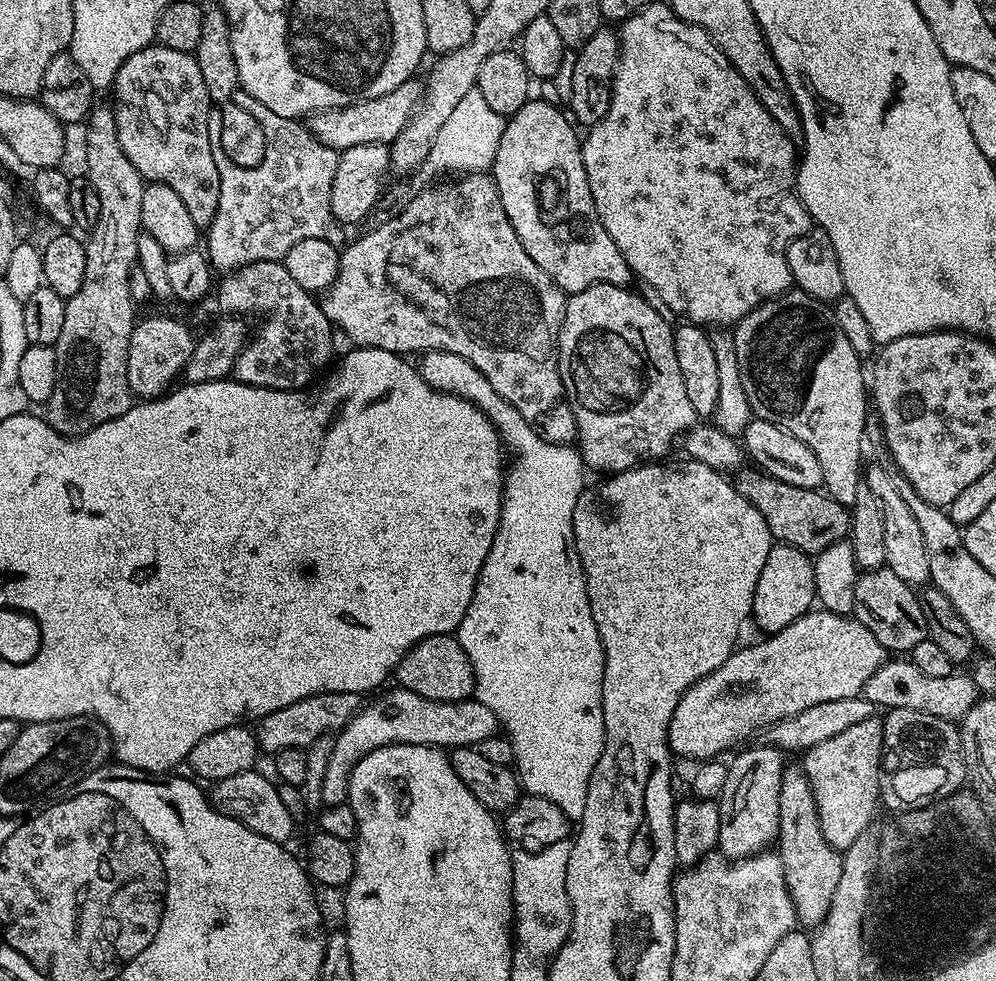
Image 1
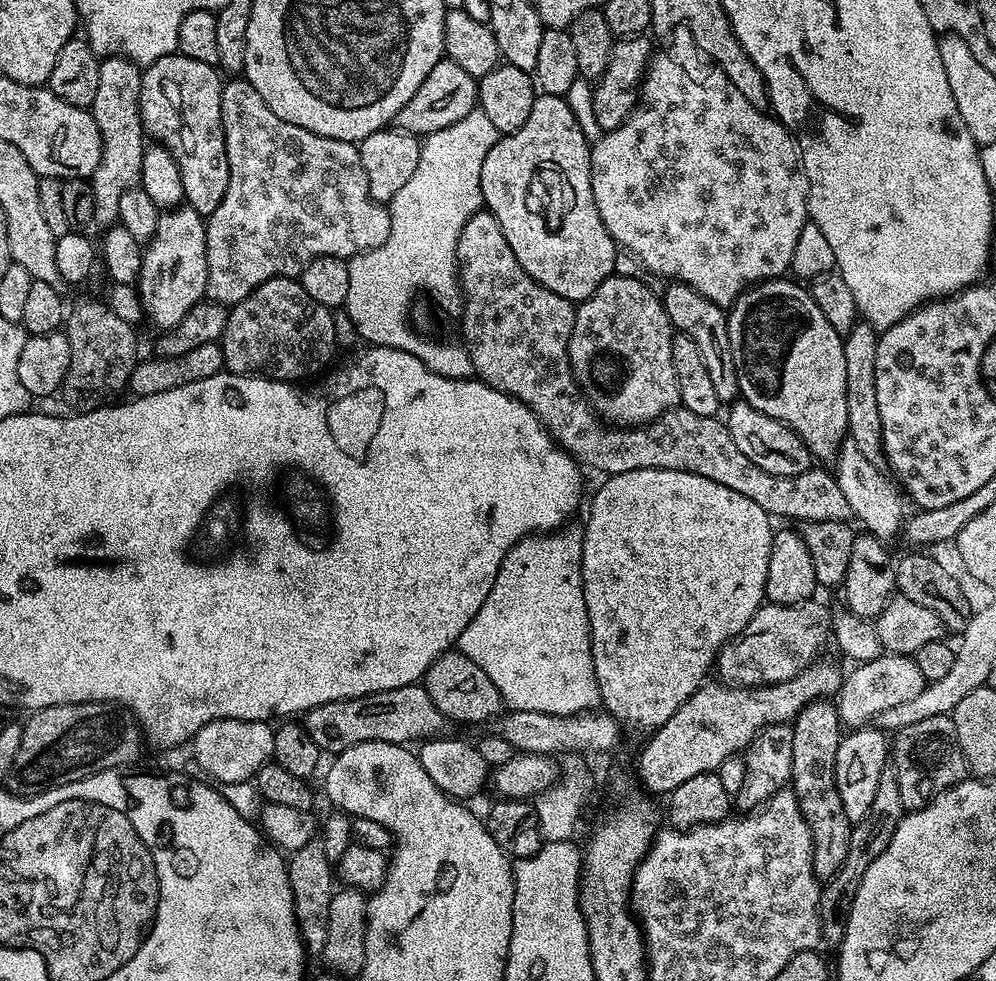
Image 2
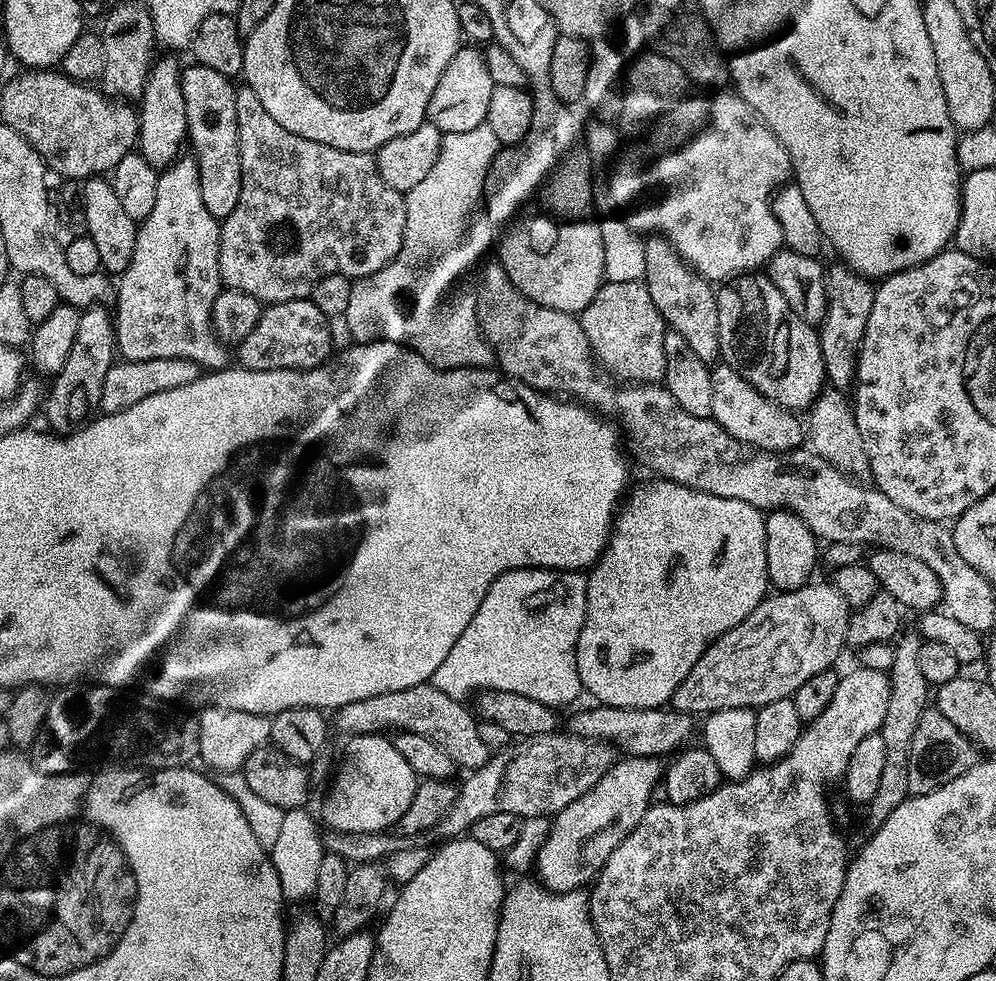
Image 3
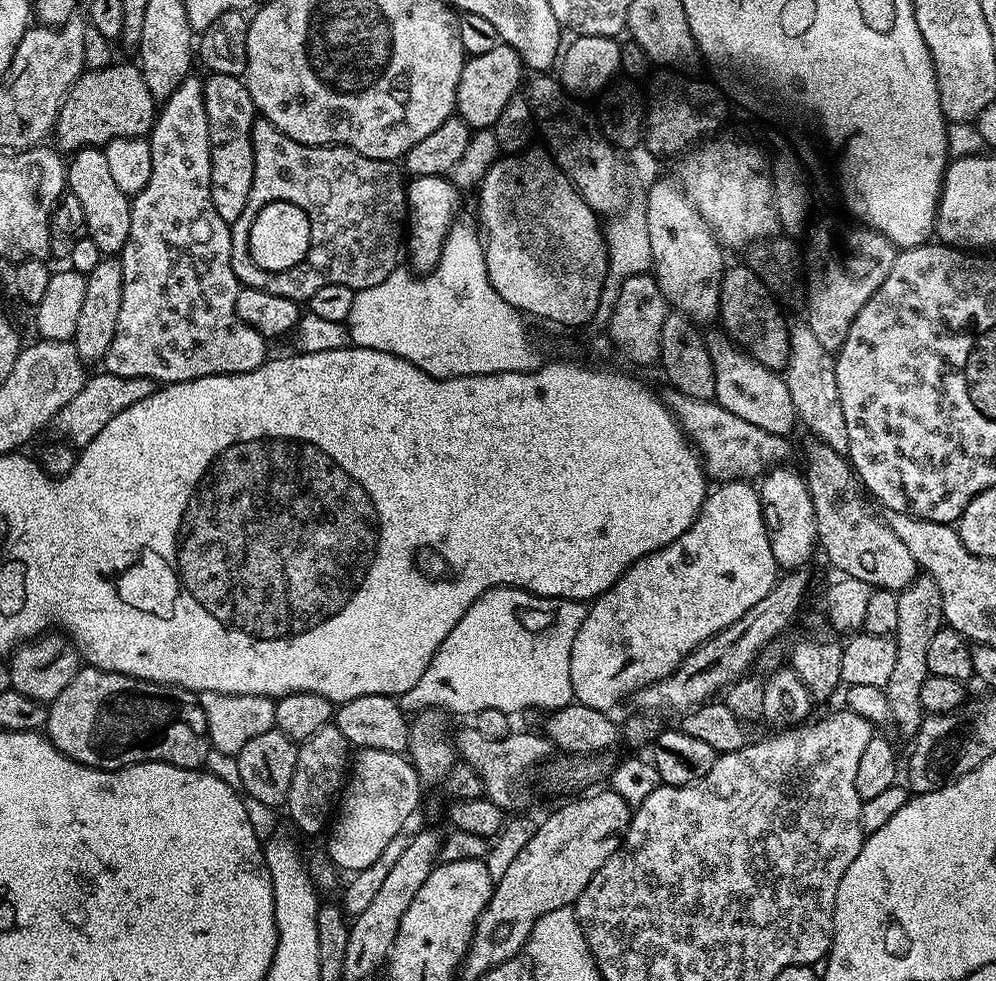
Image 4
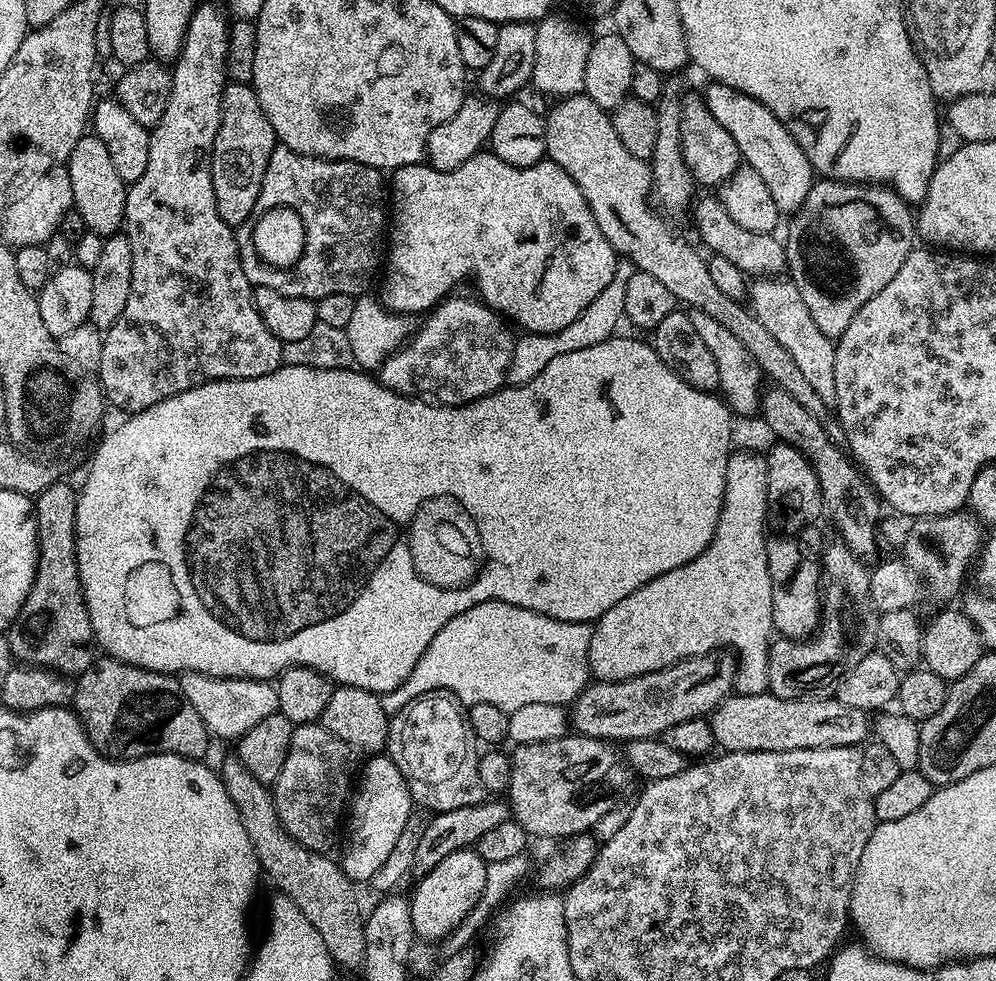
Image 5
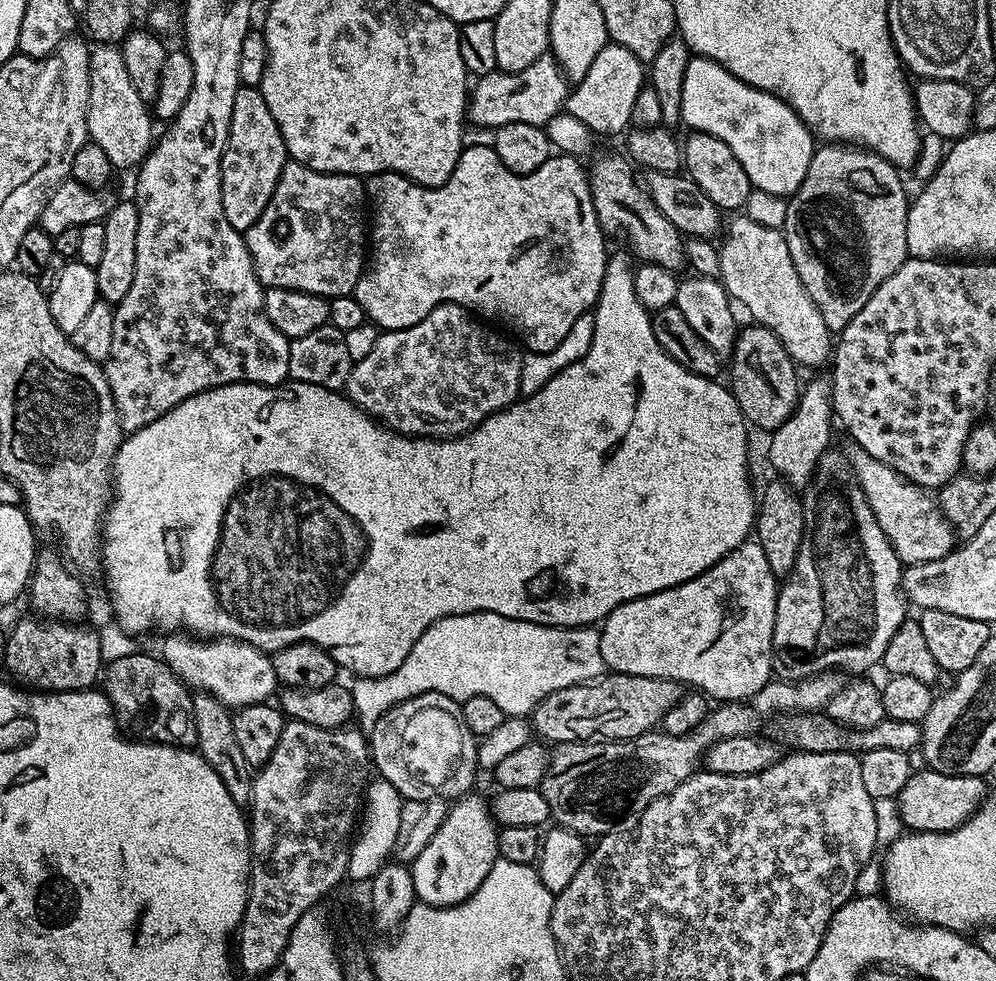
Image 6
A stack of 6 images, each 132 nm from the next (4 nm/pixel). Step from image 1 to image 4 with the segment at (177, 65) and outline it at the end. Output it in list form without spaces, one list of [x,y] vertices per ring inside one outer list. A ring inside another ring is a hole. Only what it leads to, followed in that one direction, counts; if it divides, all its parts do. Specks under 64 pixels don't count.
[[[211,73],[204,80],[206,118],[210,126],[210,198],[218,218],[235,225],[246,210],[246,198],[254,186],[254,146],[252,124],[258,118],[247,83],[239,76]]]

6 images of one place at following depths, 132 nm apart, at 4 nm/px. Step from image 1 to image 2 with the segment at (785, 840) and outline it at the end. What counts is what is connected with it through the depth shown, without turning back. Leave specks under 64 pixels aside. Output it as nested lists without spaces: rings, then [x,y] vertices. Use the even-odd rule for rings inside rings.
[[[831,699],[811,700],[791,721],[794,730],[794,758],[790,787],[812,831],[812,868],[817,879],[827,880],[842,866],[850,848],[851,821],[846,818],[836,785],[836,759],[842,735],[840,715]]]

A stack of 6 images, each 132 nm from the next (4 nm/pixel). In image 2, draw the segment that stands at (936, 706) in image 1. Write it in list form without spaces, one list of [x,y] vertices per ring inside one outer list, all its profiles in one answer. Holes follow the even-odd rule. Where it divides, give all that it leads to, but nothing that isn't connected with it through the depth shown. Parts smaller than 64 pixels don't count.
[[[881,654],[864,663],[857,663],[849,676],[843,677],[838,695],[834,703],[840,723],[844,726],[864,726],[882,710],[890,710],[890,706],[898,706],[902,702],[910,702],[910,698],[922,694],[926,681],[922,670],[918,670],[915,659],[911,656],[893,656]]]

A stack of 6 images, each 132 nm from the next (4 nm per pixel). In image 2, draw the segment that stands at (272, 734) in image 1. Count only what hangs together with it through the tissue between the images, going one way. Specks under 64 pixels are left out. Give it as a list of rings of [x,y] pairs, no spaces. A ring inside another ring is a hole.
[[[417,682],[410,686],[398,686],[394,690],[314,706],[303,713],[302,723],[310,738],[318,742],[321,753],[335,754],[362,742],[390,742],[408,746],[413,743],[411,740],[420,742],[435,737],[441,731],[439,728],[445,727],[446,721],[438,706],[430,702],[430,694],[426,694],[423,683]]]

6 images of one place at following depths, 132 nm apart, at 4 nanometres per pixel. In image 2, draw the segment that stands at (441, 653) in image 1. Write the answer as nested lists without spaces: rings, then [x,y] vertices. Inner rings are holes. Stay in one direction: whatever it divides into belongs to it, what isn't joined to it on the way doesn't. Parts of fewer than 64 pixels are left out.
[[[449,650],[440,655],[428,669],[424,671],[422,681],[426,694],[430,694],[430,702],[438,706],[445,721],[457,720],[460,724],[480,724],[491,721],[501,715],[502,701],[498,686],[490,682],[486,670],[482,666],[474,666],[470,658],[466,658],[458,650]]]

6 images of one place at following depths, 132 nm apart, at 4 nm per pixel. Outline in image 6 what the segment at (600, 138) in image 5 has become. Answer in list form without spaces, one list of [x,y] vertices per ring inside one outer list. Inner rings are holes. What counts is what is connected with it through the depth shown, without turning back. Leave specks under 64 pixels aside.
[[[620,154],[620,156],[600,156],[593,162],[592,168],[590,164],[588,185],[592,191],[594,210],[601,228],[604,229],[605,233],[617,232],[618,235],[624,236],[625,242],[640,255],[639,259],[641,261],[666,266],[673,270],[680,270],[680,267],[683,269],[686,264],[684,256],[685,237],[675,228],[674,223],[670,222],[670,219],[666,218],[661,210],[658,210],[658,206],[651,200],[651,195],[645,185],[639,179],[636,181],[636,176],[632,171],[634,171],[634,165],[624,154]],[[855,442],[843,445],[842,451],[858,478],[858,486],[862,486],[862,494],[866,494],[866,502],[870,502],[870,510],[874,510],[874,518],[878,518],[878,526],[882,526],[901,565],[934,562],[950,555],[958,537],[952,530],[952,523],[942,514],[937,497],[929,489],[919,488],[886,466],[886,462],[878,462],[878,458],[866,454],[866,450]]]

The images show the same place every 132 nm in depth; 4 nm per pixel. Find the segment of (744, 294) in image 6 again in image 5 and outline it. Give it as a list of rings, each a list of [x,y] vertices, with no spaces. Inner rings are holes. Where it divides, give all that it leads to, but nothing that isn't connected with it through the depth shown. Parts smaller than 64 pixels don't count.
[[[756,278],[750,284],[750,311],[752,315],[782,342],[782,347],[794,357],[794,362],[802,370],[802,375],[810,381],[811,386],[829,406],[836,403],[834,390],[834,354],[836,346],[833,340],[822,330],[818,330],[810,310],[806,310],[806,302],[802,302],[802,294],[798,294],[798,286],[788,278]]]

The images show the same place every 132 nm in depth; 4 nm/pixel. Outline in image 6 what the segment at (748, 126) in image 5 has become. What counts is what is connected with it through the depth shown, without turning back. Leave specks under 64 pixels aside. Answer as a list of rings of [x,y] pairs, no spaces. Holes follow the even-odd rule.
[[[693,55],[690,66],[686,66],[680,119],[688,130],[705,132],[726,142],[757,192],[792,196],[810,170],[814,137],[800,115],[782,98],[734,78],[730,70],[705,56]]]

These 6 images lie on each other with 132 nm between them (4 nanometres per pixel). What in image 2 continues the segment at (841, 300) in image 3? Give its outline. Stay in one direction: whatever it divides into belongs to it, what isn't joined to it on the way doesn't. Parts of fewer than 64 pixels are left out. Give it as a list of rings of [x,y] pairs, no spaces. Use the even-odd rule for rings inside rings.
[[[858,322],[844,337],[846,352],[846,422],[848,436],[875,468],[883,469],[888,462],[882,438],[882,414],[878,414],[878,390],[874,386],[874,358],[878,358],[877,329]]]

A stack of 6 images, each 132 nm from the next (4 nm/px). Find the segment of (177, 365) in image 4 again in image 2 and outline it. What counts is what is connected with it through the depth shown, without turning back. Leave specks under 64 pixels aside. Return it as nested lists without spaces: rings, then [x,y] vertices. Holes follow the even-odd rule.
[[[187,206],[161,211],[158,230],[154,230],[152,239],[144,248],[138,281],[140,305],[144,307],[147,319],[152,319],[160,330],[178,326],[188,311],[205,299],[207,285],[208,239],[205,217]]]

